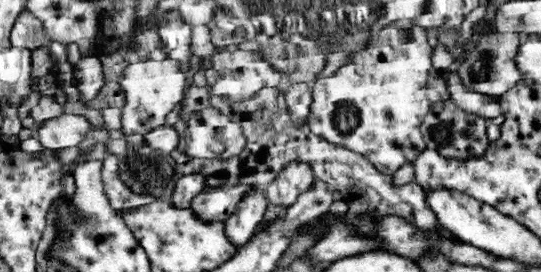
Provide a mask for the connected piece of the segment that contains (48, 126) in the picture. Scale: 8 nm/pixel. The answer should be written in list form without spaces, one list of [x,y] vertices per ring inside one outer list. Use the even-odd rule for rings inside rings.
[[[62,114],[42,122],[38,140],[47,150],[78,147],[95,127],[85,115]]]

